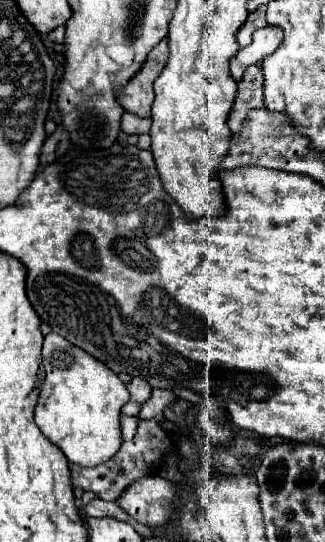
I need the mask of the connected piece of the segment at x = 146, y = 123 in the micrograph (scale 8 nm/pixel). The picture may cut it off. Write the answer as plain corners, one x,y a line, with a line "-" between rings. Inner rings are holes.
129,111
123,113
123,119
121,119
121,129
125,133
147,133
151,129
151,119
149,117
139,117
139,115
133,115

